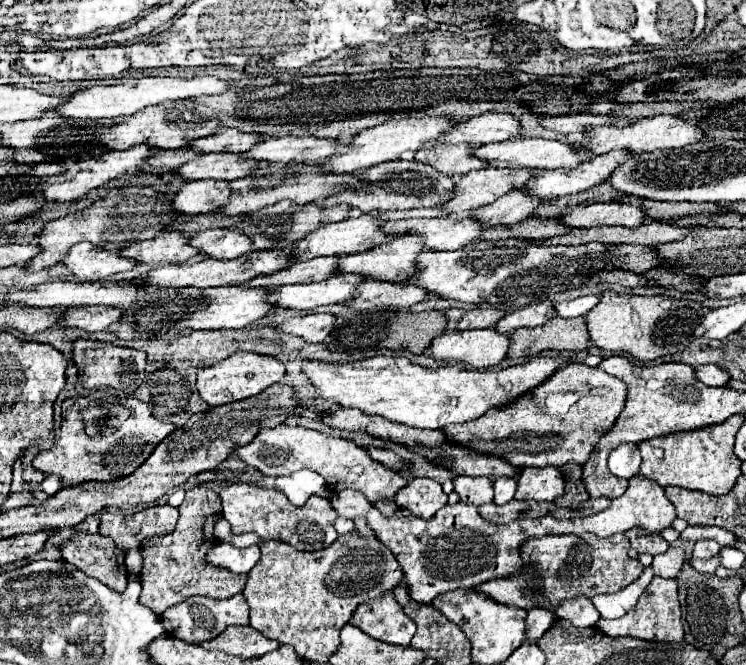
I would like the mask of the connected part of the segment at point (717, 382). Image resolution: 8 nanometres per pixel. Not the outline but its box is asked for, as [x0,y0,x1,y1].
[694,364,730,386]

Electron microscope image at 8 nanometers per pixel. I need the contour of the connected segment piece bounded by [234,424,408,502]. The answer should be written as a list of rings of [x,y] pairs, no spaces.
[[[280,424],[276,428],[260,428],[260,432],[254,436],[254,440],[246,446],[234,448],[234,454],[246,462],[248,466],[256,468],[264,476],[280,476],[280,474],[292,474],[296,470],[308,468],[318,472],[328,486],[334,488],[334,492],[352,488],[360,490],[370,502],[388,500],[392,502],[396,492],[408,484],[408,478],[402,474],[390,472],[390,468],[382,468],[382,464],[374,464],[366,452],[362,452],[360,446],[356,446],[350,440],[334,438],[330,434],[308,430],[302,426],[286,426]]]

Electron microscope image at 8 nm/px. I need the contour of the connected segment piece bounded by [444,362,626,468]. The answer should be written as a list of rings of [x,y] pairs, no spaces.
[[[580,362],[558,368],[542,384],[524,392],[502,408],[490,408],[482,418],[466,424],[446,426],[450,444],[496,456],[514,466],[562,466],[568,462],[584,464],[590,448],[598,442],[598,432],[606,432],[622,412],[626,384],[612,380],[610,374]]]

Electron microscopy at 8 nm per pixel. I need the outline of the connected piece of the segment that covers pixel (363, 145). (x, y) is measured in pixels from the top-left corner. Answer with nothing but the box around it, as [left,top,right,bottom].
[322,116,460,172]

